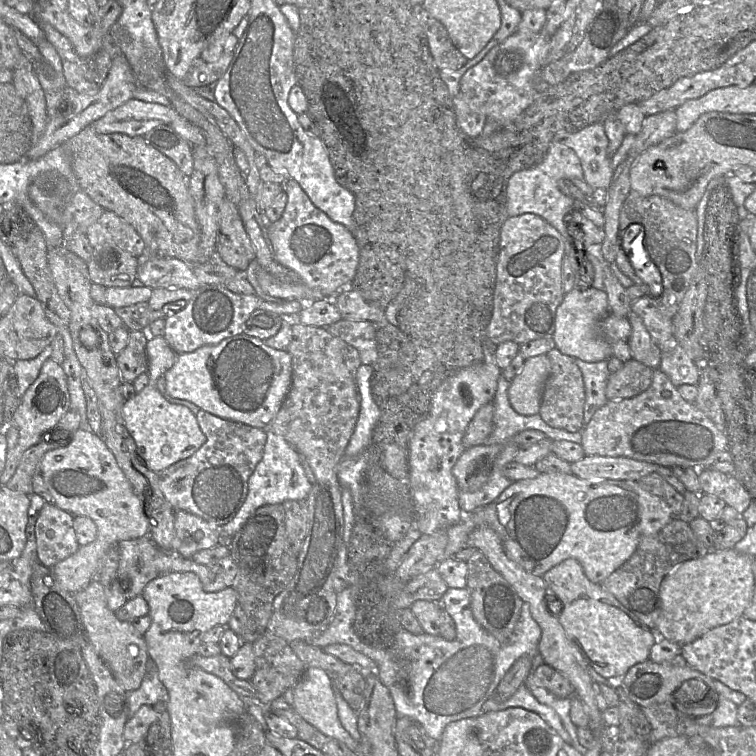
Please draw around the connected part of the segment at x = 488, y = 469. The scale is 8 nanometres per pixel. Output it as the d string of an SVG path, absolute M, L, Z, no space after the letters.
M496 444L465 450L452 470L458 489L464 492L478 491L487 482L502 449L503 445Z

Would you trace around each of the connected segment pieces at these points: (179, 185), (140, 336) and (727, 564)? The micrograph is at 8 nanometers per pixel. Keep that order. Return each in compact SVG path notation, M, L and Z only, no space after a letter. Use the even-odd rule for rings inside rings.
M92 127L83 129L62 146L66 148L71 155L72 168L76 176L79 188L104 210L114 212L120 218L129 223L143 239L145 246L148 247L151 255L167 258L177 258L190 265L202 264L197 263L197 252L200 243L200 228L195 217L194 201L189 191L189 176L185 175L173 161L148 145L141 138L141 136L129 136L123 133L98 133Z
M130 331L127 346L116 356L122 381L133 381L148 369L146 345L153 338L143 331Z
M736 549L711 550L702 558L685 561L677 565L664 577L660 585L661 613L654 631L659 638L684 645L693 642L708 630L727 624L743 616L751 604L755 591L753 572L754 558Z

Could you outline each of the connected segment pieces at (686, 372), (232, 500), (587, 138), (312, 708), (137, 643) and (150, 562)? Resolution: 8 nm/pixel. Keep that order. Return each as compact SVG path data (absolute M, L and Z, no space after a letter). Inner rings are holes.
M672 343L669 347L663 347L659 368L676 387L681 385L697 386L700 380L698 364L677 343Z
M199 410L195 417L206 437L205 443L192 456L159 472L159 484L174 510L187 511L220 528L235 517L247 497L249 478L263 457L267 432L258 427L216 417L203 410Z
M603 121L574 133L557 133L552 141L571 148L580 159L584 181L593 189L609 189L614 170L607 154L609 139Z
M307 667L301 679L291 688L292 709L306 722L326 736L344 742L351 750L361 753L361 743L356 741L342 726L338 717L338 707L334 692L334 680L323 669Z
M92 580L83 590L74 594L84 623L87 639L97 655L111 670L116 681L125 691L140 687L146 672L146 661L149 658L144 636L140 635L127 621L120 621L115 612L108 608L104 589L98 580Z
M149 537L120 541L117 548L118 580L125 597L132 599L142 595L147 584L160 575L154 562L159 548Z

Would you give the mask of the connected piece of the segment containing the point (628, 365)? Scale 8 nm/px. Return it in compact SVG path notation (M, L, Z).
M632 359L624 363L624 366L619 371L609 375L605 395L608 401L618 401L635 397L650 387L652 379L653 369Z

